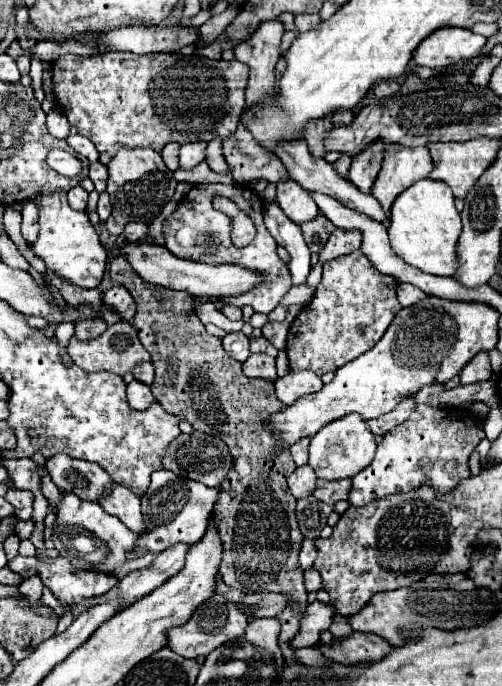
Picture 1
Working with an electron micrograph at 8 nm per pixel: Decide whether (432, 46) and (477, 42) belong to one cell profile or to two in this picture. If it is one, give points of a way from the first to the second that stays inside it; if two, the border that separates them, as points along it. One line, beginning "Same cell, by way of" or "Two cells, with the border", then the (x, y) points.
Same cell, by way of (454, 45)

